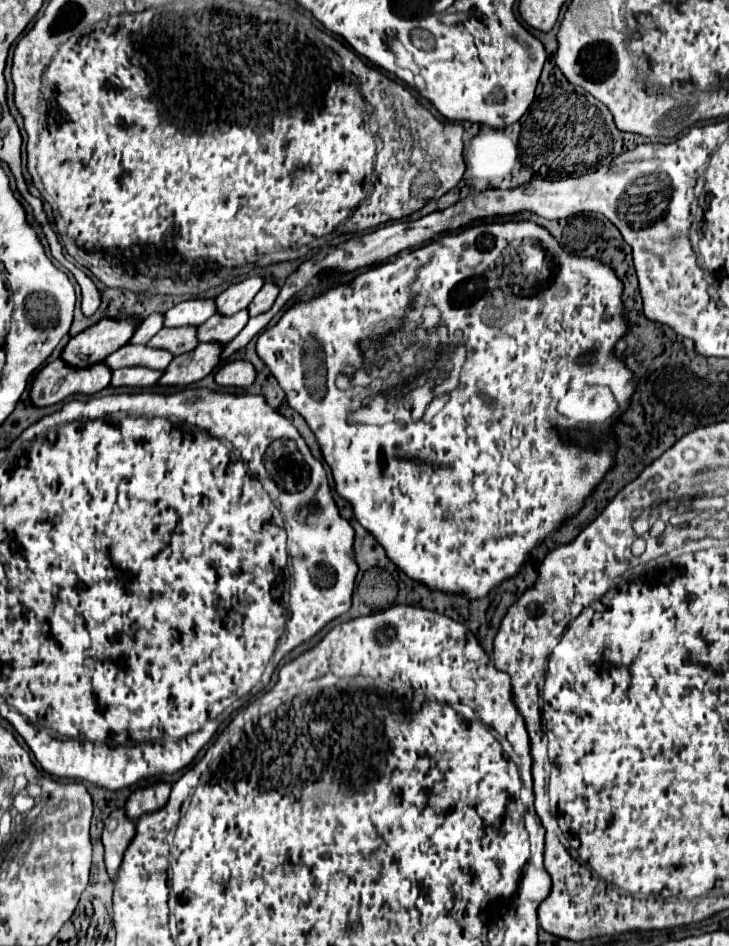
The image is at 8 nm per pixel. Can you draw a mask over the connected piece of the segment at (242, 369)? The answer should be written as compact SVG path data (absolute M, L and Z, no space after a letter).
M231 361L225 363L215 373L215 383L219 387L249 387L255 381L255 367L249 361Z

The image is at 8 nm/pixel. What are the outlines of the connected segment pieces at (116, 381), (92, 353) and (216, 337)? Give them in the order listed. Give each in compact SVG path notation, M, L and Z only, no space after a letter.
M131 367L131 369L117 369L113 371L111 387L129 387L129 389L145 389L157 383L161 377L161 371L145 369L145 367Z
M103 319L87 327L79 335L71 337L71 341L65 345L61 353L61 359L71 367L91 367L103 361L115 349L127 345L137 325L139 319L127 319L127 321Z
M239 311L233 317L213 315L203 325L197 327L197 339L199 339L199 343L219 343L219 345L225 345L233 337L239 335L239 331L245 327L247 319L249 319L247 311Z

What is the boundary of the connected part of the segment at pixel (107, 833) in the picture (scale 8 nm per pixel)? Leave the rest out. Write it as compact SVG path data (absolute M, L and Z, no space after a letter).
M115 809L105 819L103 845L105 845L105 865L107 873L113 877L121 865L123 853L135 835L135 821L125 815L125 809Z

